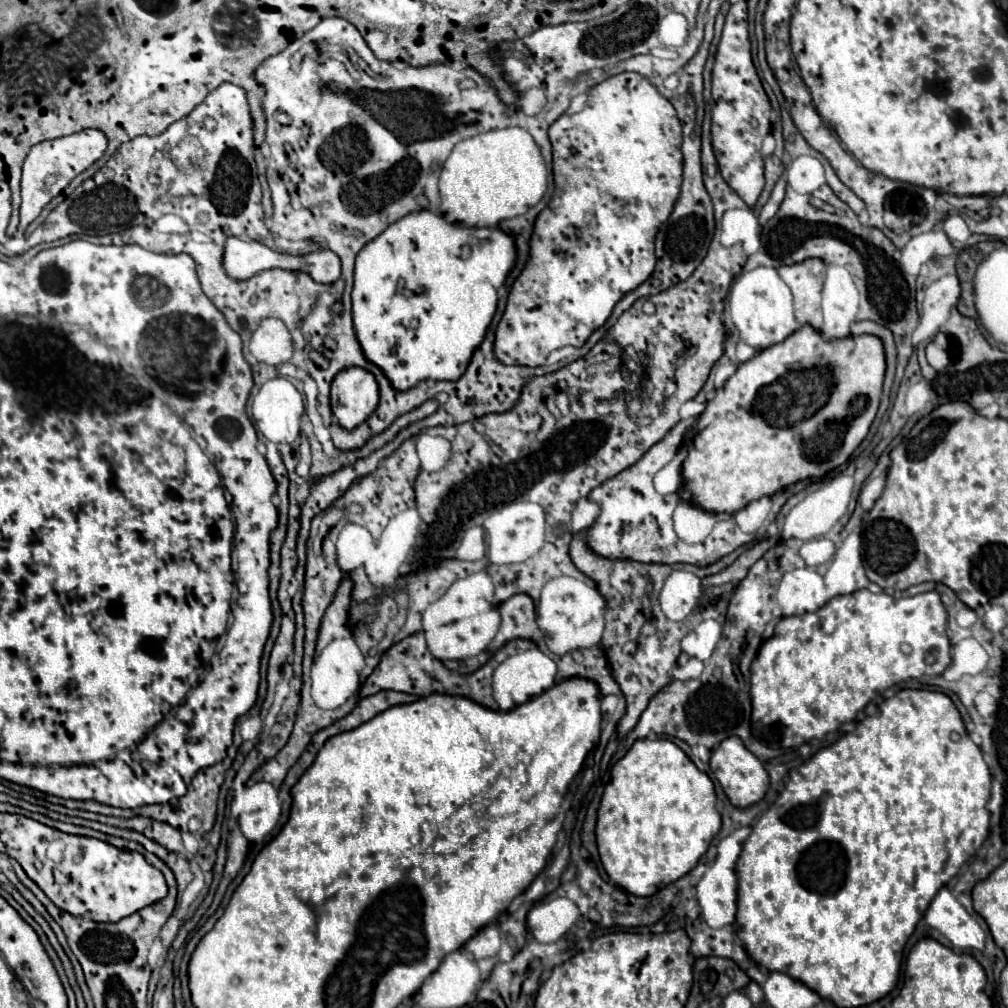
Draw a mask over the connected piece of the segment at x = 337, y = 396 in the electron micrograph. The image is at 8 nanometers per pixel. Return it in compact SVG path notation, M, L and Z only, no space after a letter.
M350 367L336 375L330 391L330 407L338 425L354 429L362 425L378 405L378 383L372 373Z

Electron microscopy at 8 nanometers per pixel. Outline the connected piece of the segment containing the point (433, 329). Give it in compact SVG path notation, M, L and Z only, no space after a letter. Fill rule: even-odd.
M418 211L418 213L410 213L406 217L402 217L400 221L388 225L388 229L384 233L380 233L376 239L372 239L368 245L364 245L364 249L358 253L356 257L356 271L354 271L354 289L352 289L352 319L354 319L354 331L356 337L360 341L362 353L364 357L368 357L370 363L374 363L376 367L382 369L382 373L388 377L388 381L392 381L394 389L412 389L416 387L420 381L456 381L456 377L460 377L476 349L476 345L480 345L480 341L486 335L486 329L496 313L496 291L504 285L508 271L512 269L516 259L516 251L514 251L514 239L512 235L496 229L496 227L486 227L486 229L466 229L466 227L458 227L452 223L446 223L442 215L432 213L432 211ZM464 247L468 247L468 255L464 255ZM412 321L418 321L416 327L412 327Z

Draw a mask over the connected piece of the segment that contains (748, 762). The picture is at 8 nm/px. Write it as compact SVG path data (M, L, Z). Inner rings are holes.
M728 737L724 739L714 751L712 751L712 759L710 759L710 769L714 773L714 777L720 781L726 797L730 799L730 803L738 809L746 809L754 803L758 803L766 791L768 791L768 773L762 767L762 763L744 747L744 743L738 737Z

